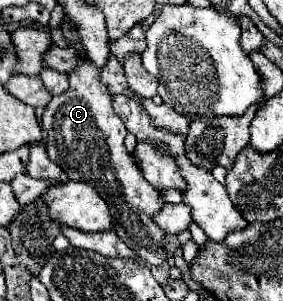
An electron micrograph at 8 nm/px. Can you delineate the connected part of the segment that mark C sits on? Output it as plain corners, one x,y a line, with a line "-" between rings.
63,16
61,20
61,30
69,46
77,50
77,56
81,60
67,74
71,86
67,94
55,96
43,114
43,128
47,132
47,156
65,172
69,180
89,182
101,194
101,198
109,206
115,234
129,248
133,248
137,258
151,266
163,266
163,262
167,260
167,248
163,246
165,230
161,230
153,218
161,210
165,200
157,188
141,178
137,166
133,166
133,158
123,144
127,128
113,110
113,96
109,94
109,88
99,80
99,68
89,60
81,38
75,32
75,26
67,16

